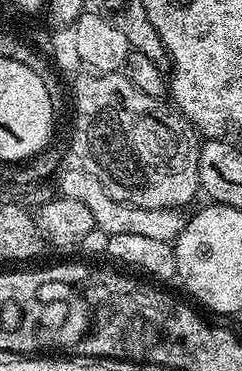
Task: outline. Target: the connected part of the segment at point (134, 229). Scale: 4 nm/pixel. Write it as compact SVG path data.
M74 166L69 168L67 172L64 170L58 176L58 179L60 178L59 187L63 190L60 191L62 198L85 201L85 205L93 213L96 228L100 232L103 230L104 236L116 235L117 233L134 233L140 237L154 237L157 241L165 241L166 243L171 243L179 238L185 222L185 215L183 215L182 210L141 209L137 205L117 201L107 192L105 185L101 185L101 181L97 181L97 177L93 177L93 173L83 170L82 166Z

